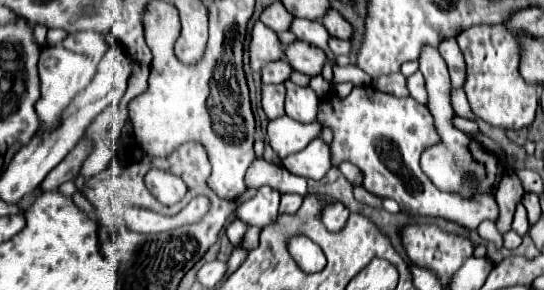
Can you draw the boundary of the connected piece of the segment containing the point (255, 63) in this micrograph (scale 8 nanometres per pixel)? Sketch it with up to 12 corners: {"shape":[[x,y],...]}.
{"shape":[[263,22],[251,32],[255,78],[267,62],[285,58],[279,36]]}

